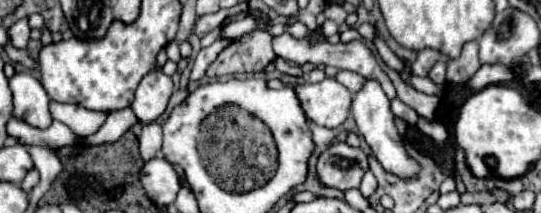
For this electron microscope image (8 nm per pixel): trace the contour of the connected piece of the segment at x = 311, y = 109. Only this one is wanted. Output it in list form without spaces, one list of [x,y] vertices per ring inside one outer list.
[[[324,78],[322,82],[310,84],[284,84],[280,80],[268,80],[270,88],[290,86],[296,90],[304,116],[324,128],[338,128],[346,118],[352,102],[352,94],[336,78]]]

